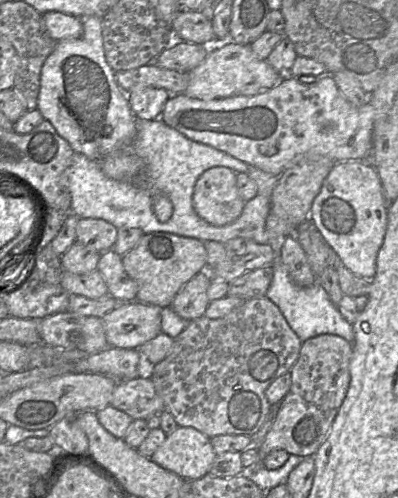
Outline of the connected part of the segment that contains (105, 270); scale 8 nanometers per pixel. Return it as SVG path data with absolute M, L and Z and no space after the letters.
M112 249L101 253L97 270L106 282L109 295L119 302L136 300L139 285L126 273L121 255Z

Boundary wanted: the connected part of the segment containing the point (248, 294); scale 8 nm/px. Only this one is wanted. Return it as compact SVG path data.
M264 267L248 272L229 283L227 296L242 300L266 297L272 279L272 267Z

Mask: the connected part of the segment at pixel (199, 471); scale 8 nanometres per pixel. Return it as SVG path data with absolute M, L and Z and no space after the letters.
M178 426L150 460L190 482L206 476L215 457L210 438L192 427Z

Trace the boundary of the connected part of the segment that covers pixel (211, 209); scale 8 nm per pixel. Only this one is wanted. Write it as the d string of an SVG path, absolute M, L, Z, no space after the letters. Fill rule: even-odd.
M212 167L196 181L193 208L214 226L225 226L239 218L246 202L237 188L237 173L227 167Z

